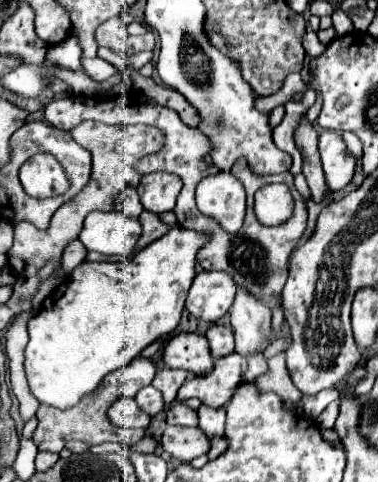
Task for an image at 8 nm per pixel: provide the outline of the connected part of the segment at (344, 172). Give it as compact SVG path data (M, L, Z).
M322 131L318 137L318 151L324 165L326 183L332 191L346 187L354 175L356 159L348 153L340 133Z

